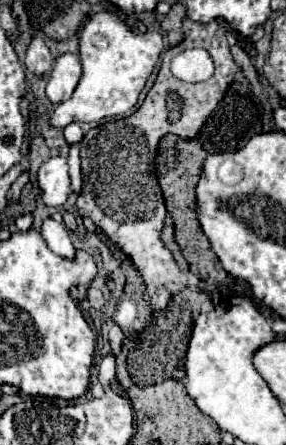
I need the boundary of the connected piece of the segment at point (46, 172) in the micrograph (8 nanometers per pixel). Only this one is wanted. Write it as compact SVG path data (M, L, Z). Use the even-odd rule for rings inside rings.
M51 157L39 169L39 189L43 191L43 201L49 207L61 207L71 193L69 165L65 157Z

